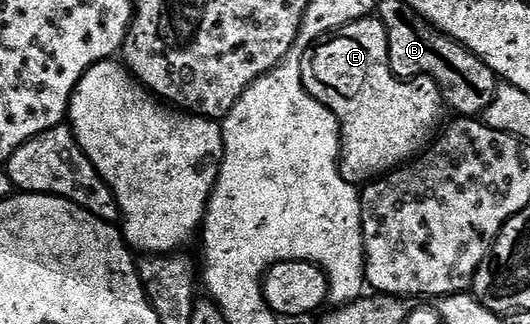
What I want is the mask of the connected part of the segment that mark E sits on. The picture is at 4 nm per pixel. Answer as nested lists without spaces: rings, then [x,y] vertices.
[[[377,18],[369,20],[357,20],[348,26],[339,28],[337,32],[317,41],[309,49],[308,55],[302,61],[302,81],[308,90],[308,94],[312,98],[316,98],[324,105],[327,110],[332,113],[338,120],[338,127],[342,133],[342,147],[338,158],[338,169],[340,174],[348,181],[349,184],[355,186],[365,186],[383,176],[387,172],[393,172],[395,168],[402,167],[411,158],[417,157],[439,135],[440,129],[443,127],[442,108],[444,109],[444,101],[442,99],[442,91],[436,81],[430,76],[416,76],[413,80],[399,80],[390,68],[390,55],[388,54],[388,34],[382,21]]]

